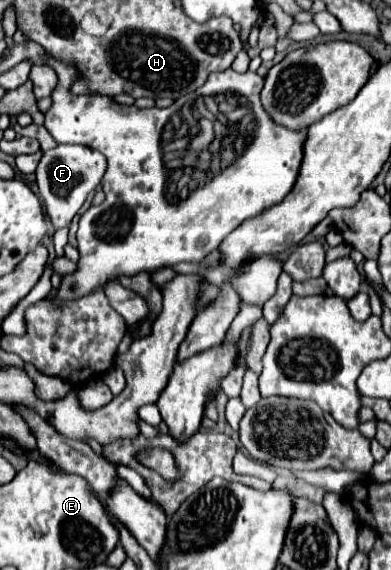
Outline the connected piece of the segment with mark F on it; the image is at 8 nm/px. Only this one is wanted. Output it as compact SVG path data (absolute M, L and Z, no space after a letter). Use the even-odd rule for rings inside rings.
M57 144L51 150L43 152L43 158L37 166L37 186L45 202L45 212L55 230L71 224L87 196L97 188L107 170L107 160L101 152L81 146L81 144Z

